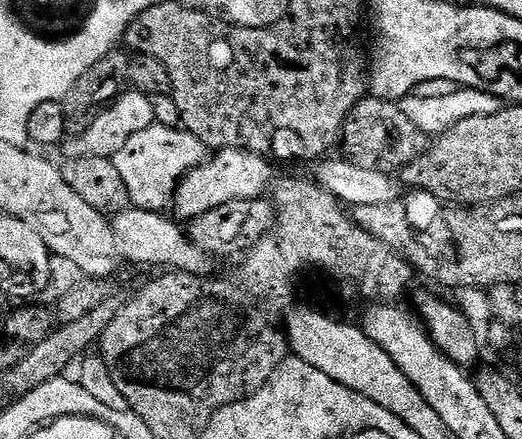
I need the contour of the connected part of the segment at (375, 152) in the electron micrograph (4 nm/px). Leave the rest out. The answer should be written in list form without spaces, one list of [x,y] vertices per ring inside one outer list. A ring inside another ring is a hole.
[[[363,97],[347,117],[345,128],[341,130],[340,146],[345,147],[344,158],[355,166],[399,173],[416,161],[428,149],[430,142],[430,136],[425,135],[419,125],[410,121],[407,113],[403,113],[400,102]]]

